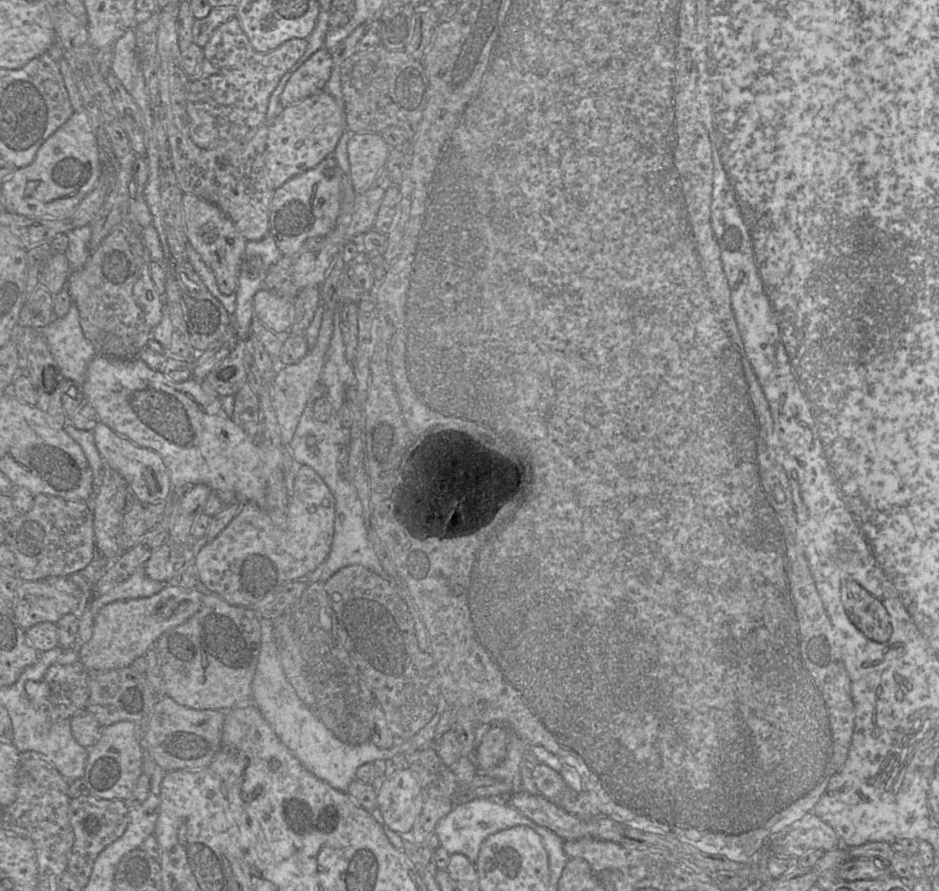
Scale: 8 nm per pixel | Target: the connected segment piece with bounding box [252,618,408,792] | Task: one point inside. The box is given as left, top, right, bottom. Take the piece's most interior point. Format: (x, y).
(317, 748)

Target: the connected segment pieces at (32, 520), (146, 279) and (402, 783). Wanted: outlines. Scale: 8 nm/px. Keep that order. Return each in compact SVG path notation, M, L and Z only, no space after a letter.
M39 494L35 496L29 511L18 514L4 525L4 544L16 558L16 575L21 582L48 577L70 577L97 557L93 512L89 502Z
M145 263L133 287L133 296L141 307L145 321L151 327L156 327L163 315L163 297L157 292L151 279L148 263Z
M409 769L396 771L377 786L377 811L383 826L407 835L422 812L424 788Z

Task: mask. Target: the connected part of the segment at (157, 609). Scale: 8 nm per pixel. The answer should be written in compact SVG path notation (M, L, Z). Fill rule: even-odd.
M167 583L152 596L118 600L103 606L93 625L91 638L78 645L80 662L88 671L106 671L124 668L138 657L144 656L157 639L169 629L184 623L201 607L208 591L202 586L182 587Z

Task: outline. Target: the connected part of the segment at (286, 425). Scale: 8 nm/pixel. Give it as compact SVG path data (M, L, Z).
M330 309L324 310L315 346L310 348L309 352L298 362L289 366L279 367L275 378L270 384L272 406L277 417L281 440L284 445L288 445L292 440L309 396L316 385L320 383L321 372L326 361L334 328L334 312L334 310Z

